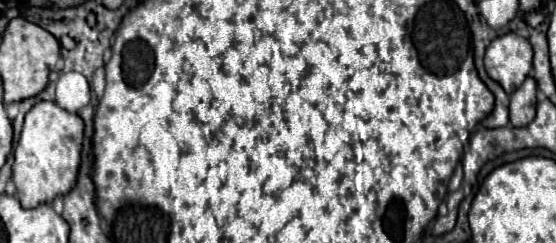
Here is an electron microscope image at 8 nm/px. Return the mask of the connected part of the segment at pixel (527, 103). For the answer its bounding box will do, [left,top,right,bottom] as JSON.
[510,78,536,126]

